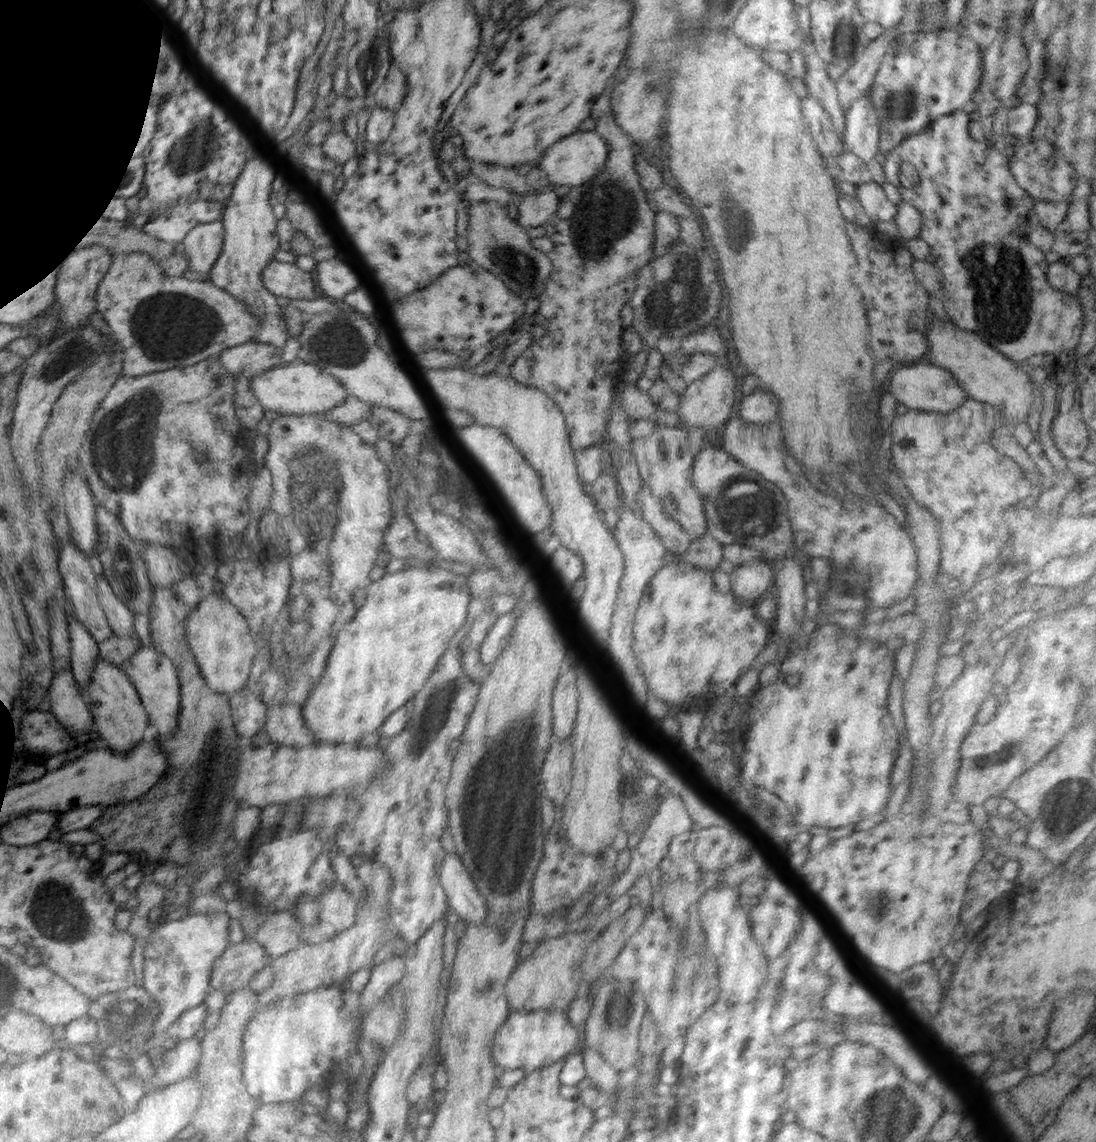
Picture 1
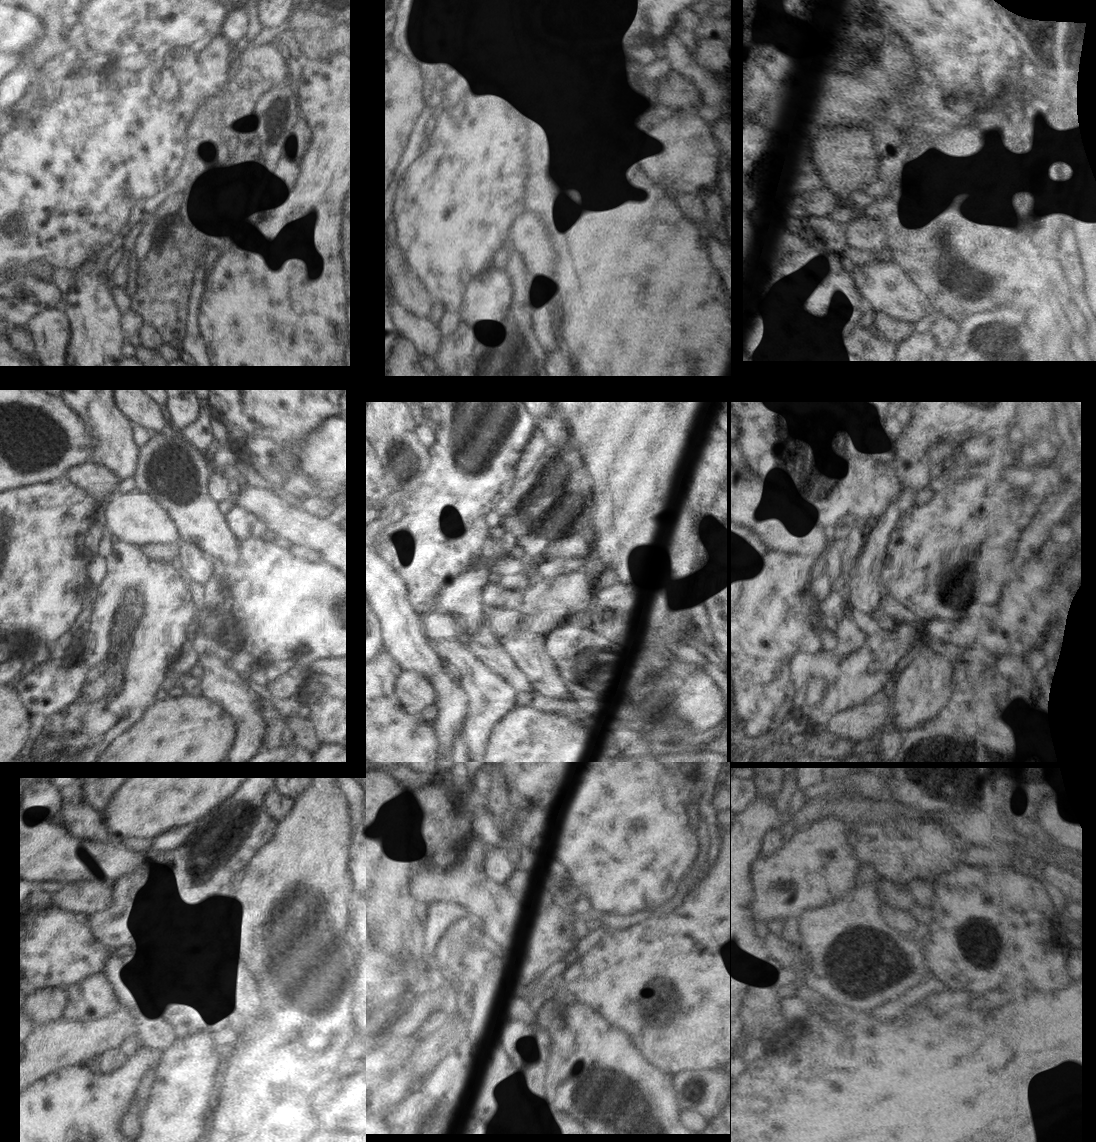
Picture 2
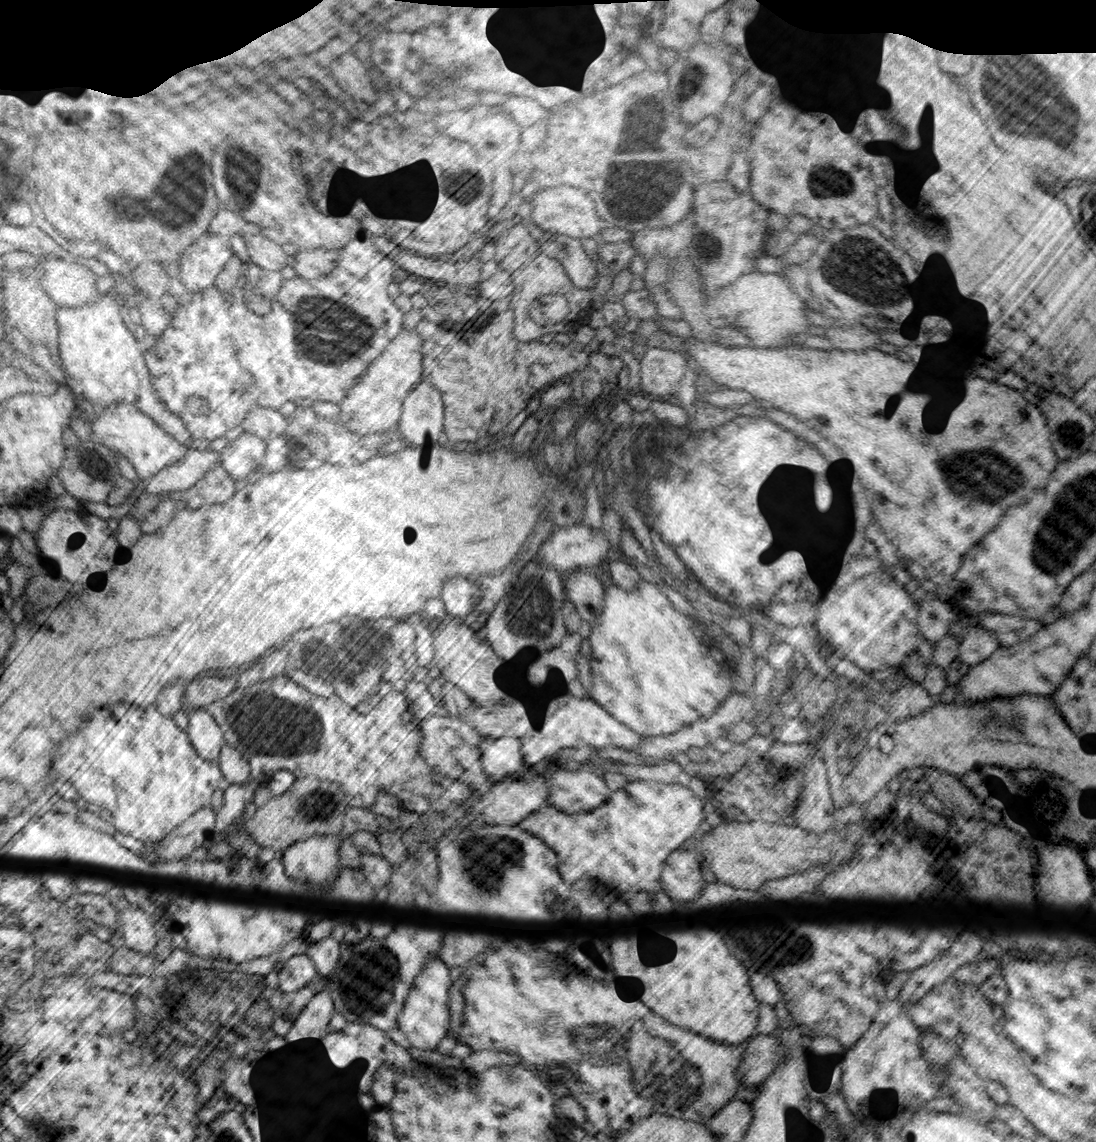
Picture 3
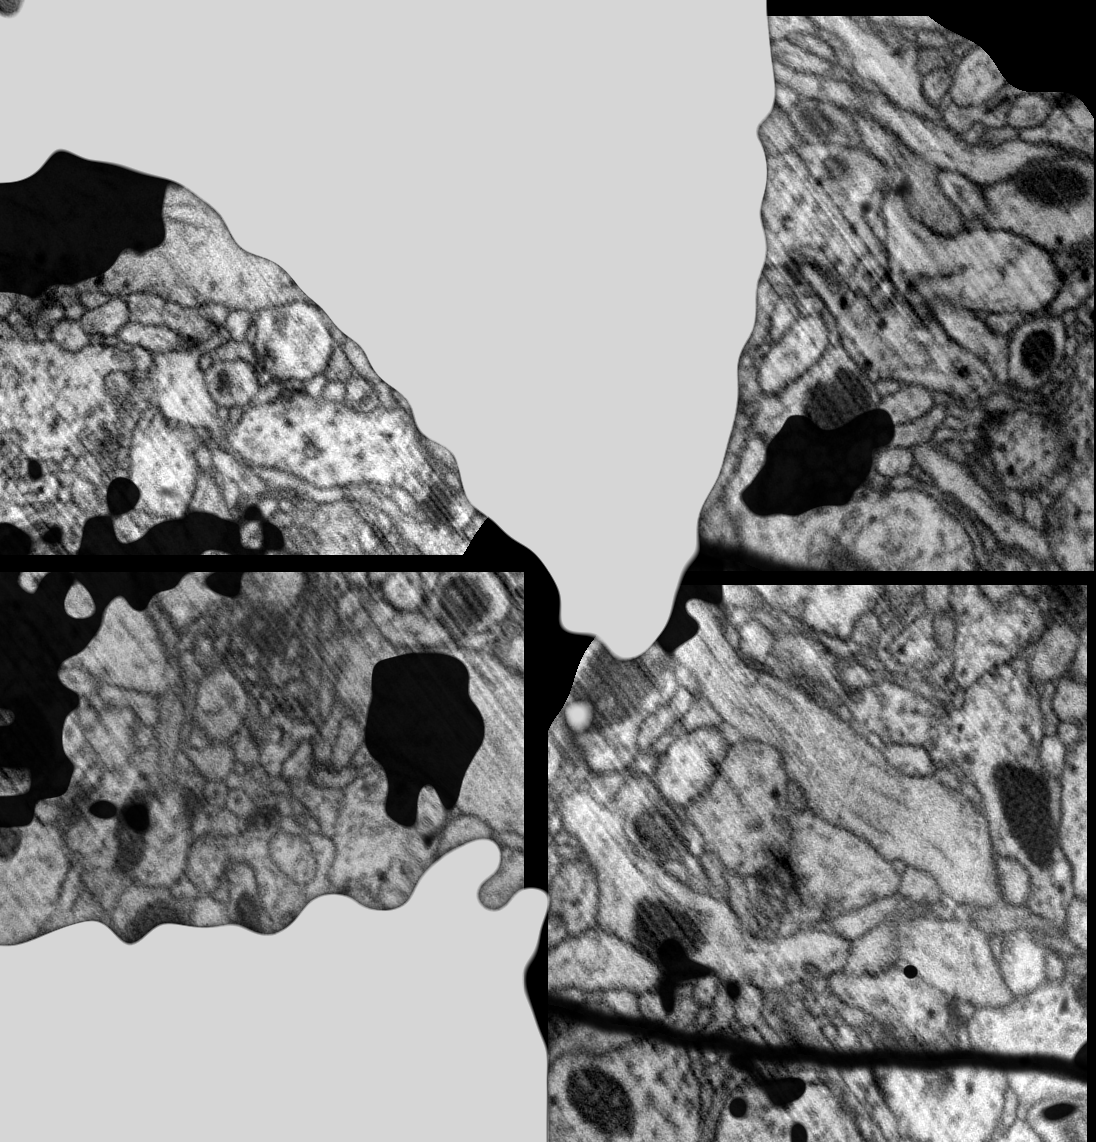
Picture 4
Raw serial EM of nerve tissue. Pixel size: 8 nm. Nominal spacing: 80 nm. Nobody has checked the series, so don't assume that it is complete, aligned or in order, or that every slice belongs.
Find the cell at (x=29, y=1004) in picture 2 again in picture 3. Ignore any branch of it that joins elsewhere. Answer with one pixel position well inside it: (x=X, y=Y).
(x=938, y=1052)

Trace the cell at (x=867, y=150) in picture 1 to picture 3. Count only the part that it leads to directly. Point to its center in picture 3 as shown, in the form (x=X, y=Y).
(x=123, y=429)

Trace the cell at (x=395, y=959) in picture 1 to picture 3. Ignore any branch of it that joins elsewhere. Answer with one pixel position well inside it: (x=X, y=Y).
(x=1058, y=1017)

